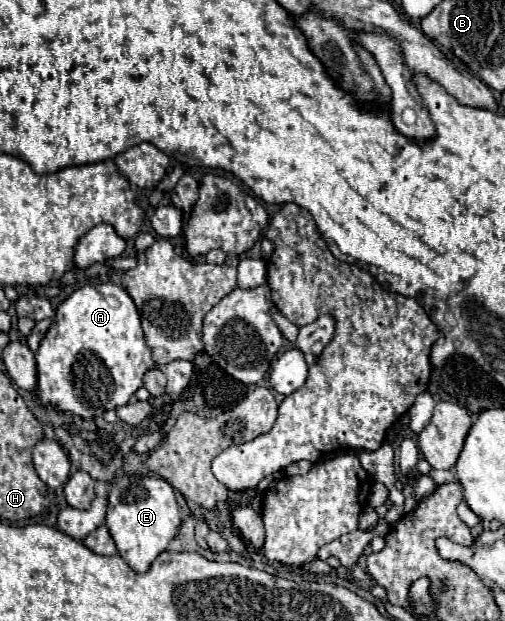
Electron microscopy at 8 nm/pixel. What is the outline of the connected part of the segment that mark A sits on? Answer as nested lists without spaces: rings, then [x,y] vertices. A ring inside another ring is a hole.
[[[103,283],[103,285],[85,285],[69,295],[57,309],[55,321],[49,327],[45,339],[37,351],[37,391],[35,395],[47,407],[57,407],[61,411],[69,411],[83,419],[91,419],[107,409],[115,409],[125,405],[131,395],[143,385],[143,375],[149,367],[155,367],[153,355],[143,337],[141,319],[137,307],[129,293],[121,285]]]

